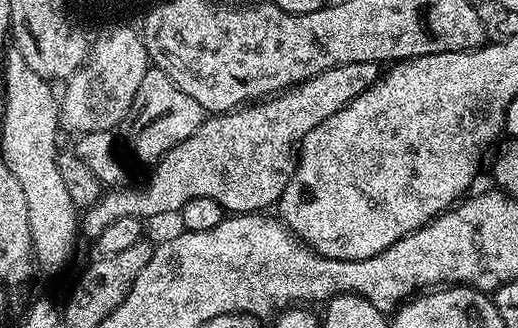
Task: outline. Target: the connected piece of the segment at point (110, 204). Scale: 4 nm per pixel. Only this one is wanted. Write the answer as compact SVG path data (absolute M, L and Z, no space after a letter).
M356 61L343 63L307 79L301 85L292 85L282 93L275 93L247 105L231 110L229 113L214 113L206 116L200 127L183 143L171 147L167 155L152 166L153 174L149 182L142 189L125 189L126 187L113 187L102 192L101 198L94 205L84 210L79 221L79 229L89 239L96 239L115 219L120 217L161 217L164 213L176 214L187 203L187 199L215 199L225 208L226 214L259 213L268 210L268 205L276 206L281 200L283 191L291 179L297 166L297 155L301 148L301 141L312 129L319 127L323 119L335 115L343 107L347 107L363 91L367 91L376 83L379 76L379 65L376 61Z

